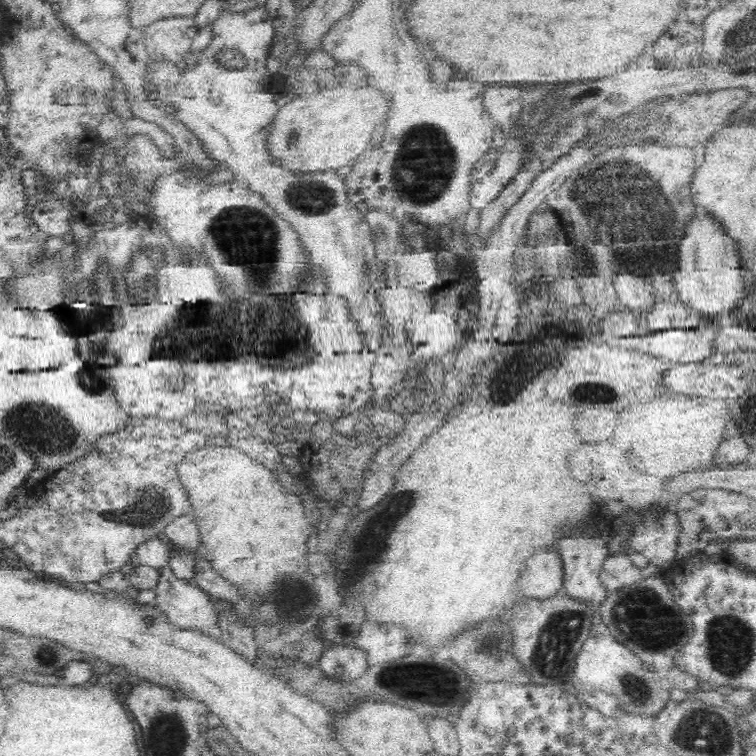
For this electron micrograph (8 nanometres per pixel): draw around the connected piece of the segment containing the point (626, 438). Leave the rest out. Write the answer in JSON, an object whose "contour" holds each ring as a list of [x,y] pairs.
{"contour":[[[666,396],[664,400],[628,406],[620,412],[620,424],[612,440],[624,456],[644,474],[674,478],[696,468],[710,468],[714,452],[730,422],[726,400],[696,396]]]}

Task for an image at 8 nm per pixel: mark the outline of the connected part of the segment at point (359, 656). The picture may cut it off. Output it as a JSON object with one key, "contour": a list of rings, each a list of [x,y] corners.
{"contour":[[[330,644],[319,662],[319,668],[327,675],[341,681],[357,679],[366,674],[369,666],[367,653],[354,644]]]}

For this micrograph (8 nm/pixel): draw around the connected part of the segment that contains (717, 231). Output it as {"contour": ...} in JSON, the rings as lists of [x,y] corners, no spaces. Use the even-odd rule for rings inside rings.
{"contour":[[[710,216],[704,218],[692,218],[688,222],[688,228],[684,234],[684,240],[680,241],[678,252],[678,270],[667,280],[667,285],[672,286],[676,298],[686,302],[690,308],[700,310],[698,314],[705,314],[704,310],[716,310],[716,316],[732,318],[738,306],[738,300],[742,298],[742,258],[738,252],[738,244],[732,236],[726,234],[722,224],[714,224]]]}

